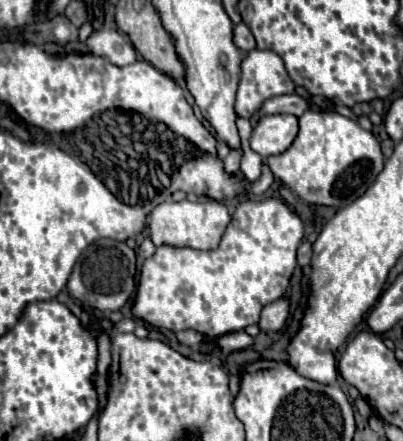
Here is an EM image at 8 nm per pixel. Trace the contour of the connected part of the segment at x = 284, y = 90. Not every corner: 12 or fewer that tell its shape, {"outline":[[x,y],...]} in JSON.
{"outline":[[251,50],[241,62],[235,112],[247,120],[295,92],[283,60]]}

